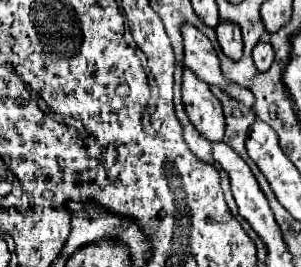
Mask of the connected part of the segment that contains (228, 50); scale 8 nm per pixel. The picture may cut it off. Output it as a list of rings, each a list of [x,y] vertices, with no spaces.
[[[220,21],[216,25],[216,35],[218,35],[218,43],[222,47],[222,51],[230,57],[230,59],[240,59],[242,57],[242,33],[240,27],[232,21]]]

